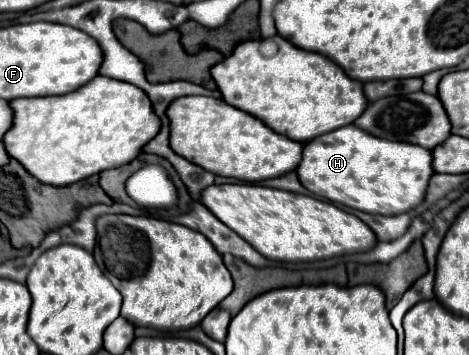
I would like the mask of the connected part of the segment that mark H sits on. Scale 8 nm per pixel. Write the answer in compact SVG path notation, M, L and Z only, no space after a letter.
M350 124L306 142L296 172L300 182L320 198L370 214L394 216L416 208L424 200L434 168L428 148L380 140Z

